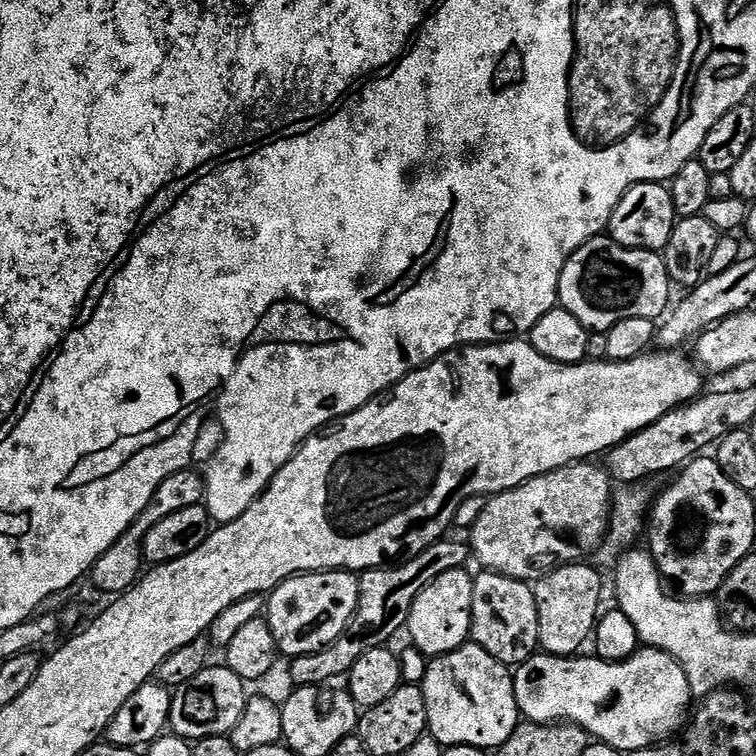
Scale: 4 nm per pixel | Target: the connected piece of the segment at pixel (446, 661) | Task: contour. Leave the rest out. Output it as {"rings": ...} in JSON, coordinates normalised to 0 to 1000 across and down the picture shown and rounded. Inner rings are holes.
{"rings":[[[628,849],[612,852],[606,860],[591,862],[589,868],[578,868],[561,889],[558,909],[563,923],[563,944],[566,946],[566,968],[571,978],[587,989],[601,987],[627,987],[642,992],[655,992],[671,981],[684,963],[689,962],[690,948],[683,927],[683,902],[673,880],[661,878],[638,854]]]}

